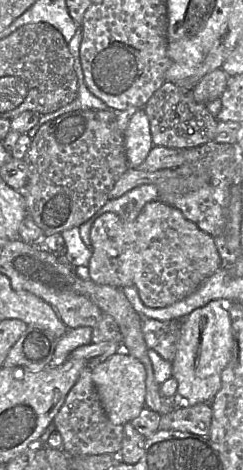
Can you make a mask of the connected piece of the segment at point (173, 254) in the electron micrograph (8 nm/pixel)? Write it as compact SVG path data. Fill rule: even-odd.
M159 200L147 203L132 222L115 213L103 214L93 223L90 240L92 256L86 276L101 285L135 286L141 301L151 308L164 308L186 298L221 267L214 238Z

